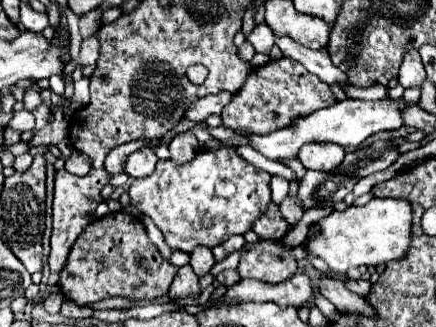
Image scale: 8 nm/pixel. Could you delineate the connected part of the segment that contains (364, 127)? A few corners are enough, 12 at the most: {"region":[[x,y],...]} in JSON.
{"region":[[343,100],[249,136],[273,162],[311,142],[357,148],[403,126],[403,100]]}

